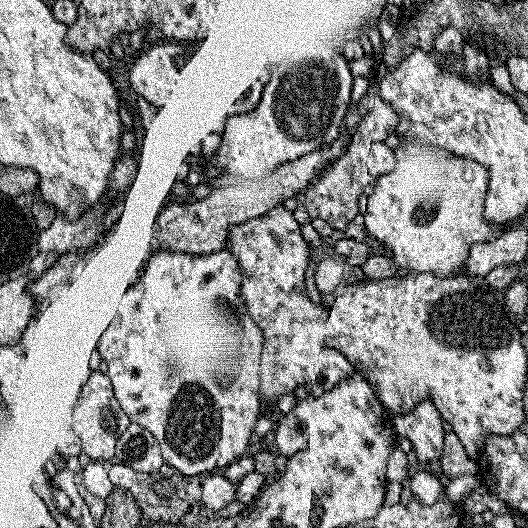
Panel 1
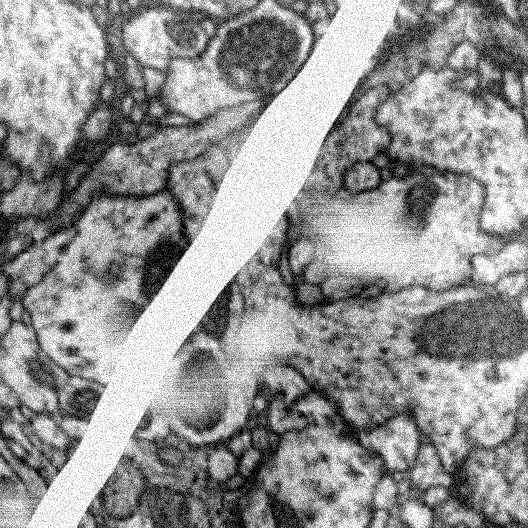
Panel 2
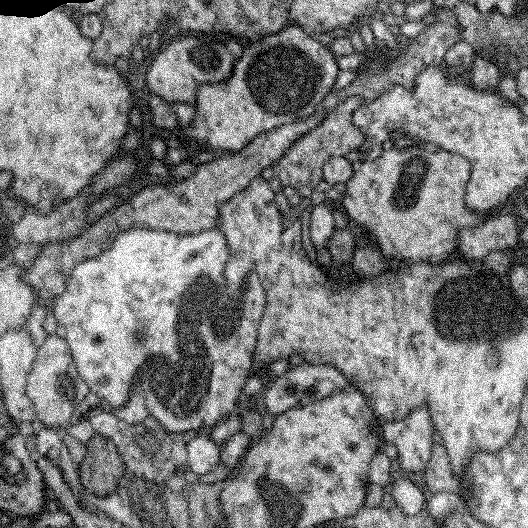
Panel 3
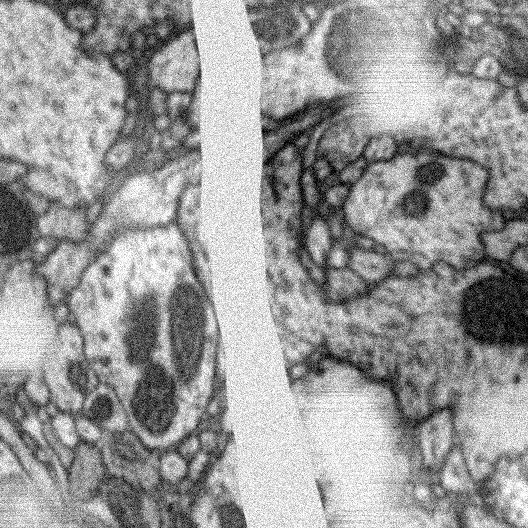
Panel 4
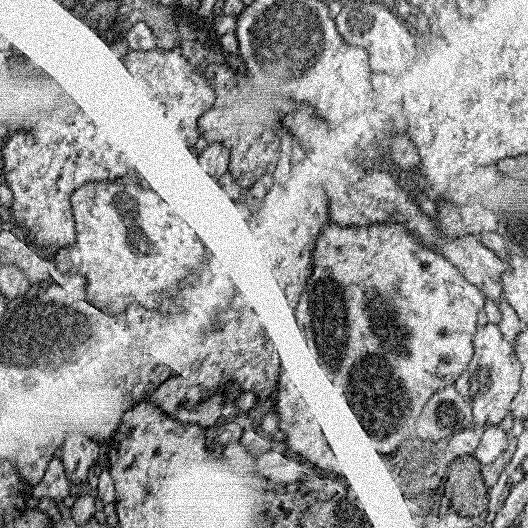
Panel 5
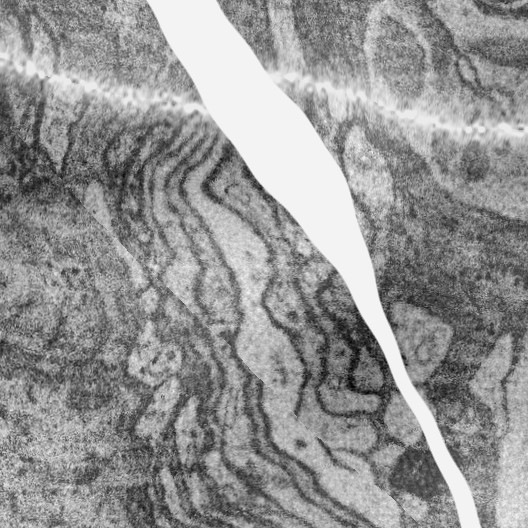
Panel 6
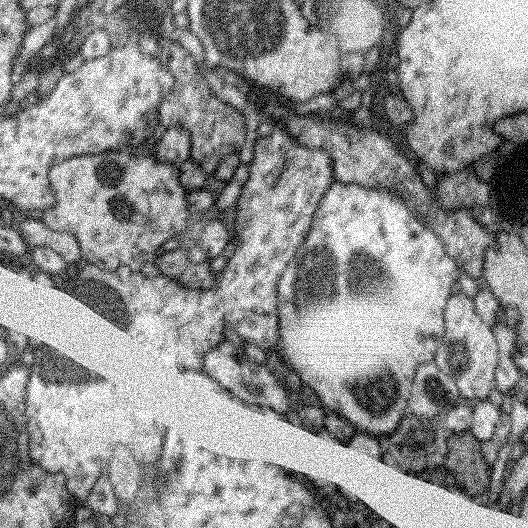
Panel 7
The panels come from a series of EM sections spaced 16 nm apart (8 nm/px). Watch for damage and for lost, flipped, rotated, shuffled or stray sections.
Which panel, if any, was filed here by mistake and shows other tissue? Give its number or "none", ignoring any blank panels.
6

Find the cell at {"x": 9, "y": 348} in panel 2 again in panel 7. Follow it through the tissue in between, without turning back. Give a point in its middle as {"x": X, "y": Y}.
{"x": 470, "y": 354}

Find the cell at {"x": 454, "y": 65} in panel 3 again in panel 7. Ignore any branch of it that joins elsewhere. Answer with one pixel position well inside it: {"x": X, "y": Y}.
{"x": 96, "y": 45}

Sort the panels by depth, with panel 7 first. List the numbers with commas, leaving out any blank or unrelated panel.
7, 4, 5, 2, 1, 3

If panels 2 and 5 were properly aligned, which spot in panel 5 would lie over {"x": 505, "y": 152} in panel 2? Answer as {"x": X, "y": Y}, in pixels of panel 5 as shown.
{"x": 54, "y": 158}

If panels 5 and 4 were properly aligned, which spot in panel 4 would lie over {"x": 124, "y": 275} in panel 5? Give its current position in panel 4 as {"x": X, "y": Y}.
{"x": 439, "y": 234}

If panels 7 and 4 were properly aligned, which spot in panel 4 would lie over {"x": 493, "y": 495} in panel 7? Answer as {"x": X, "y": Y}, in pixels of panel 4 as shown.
{"x": 66, "y": 496}

